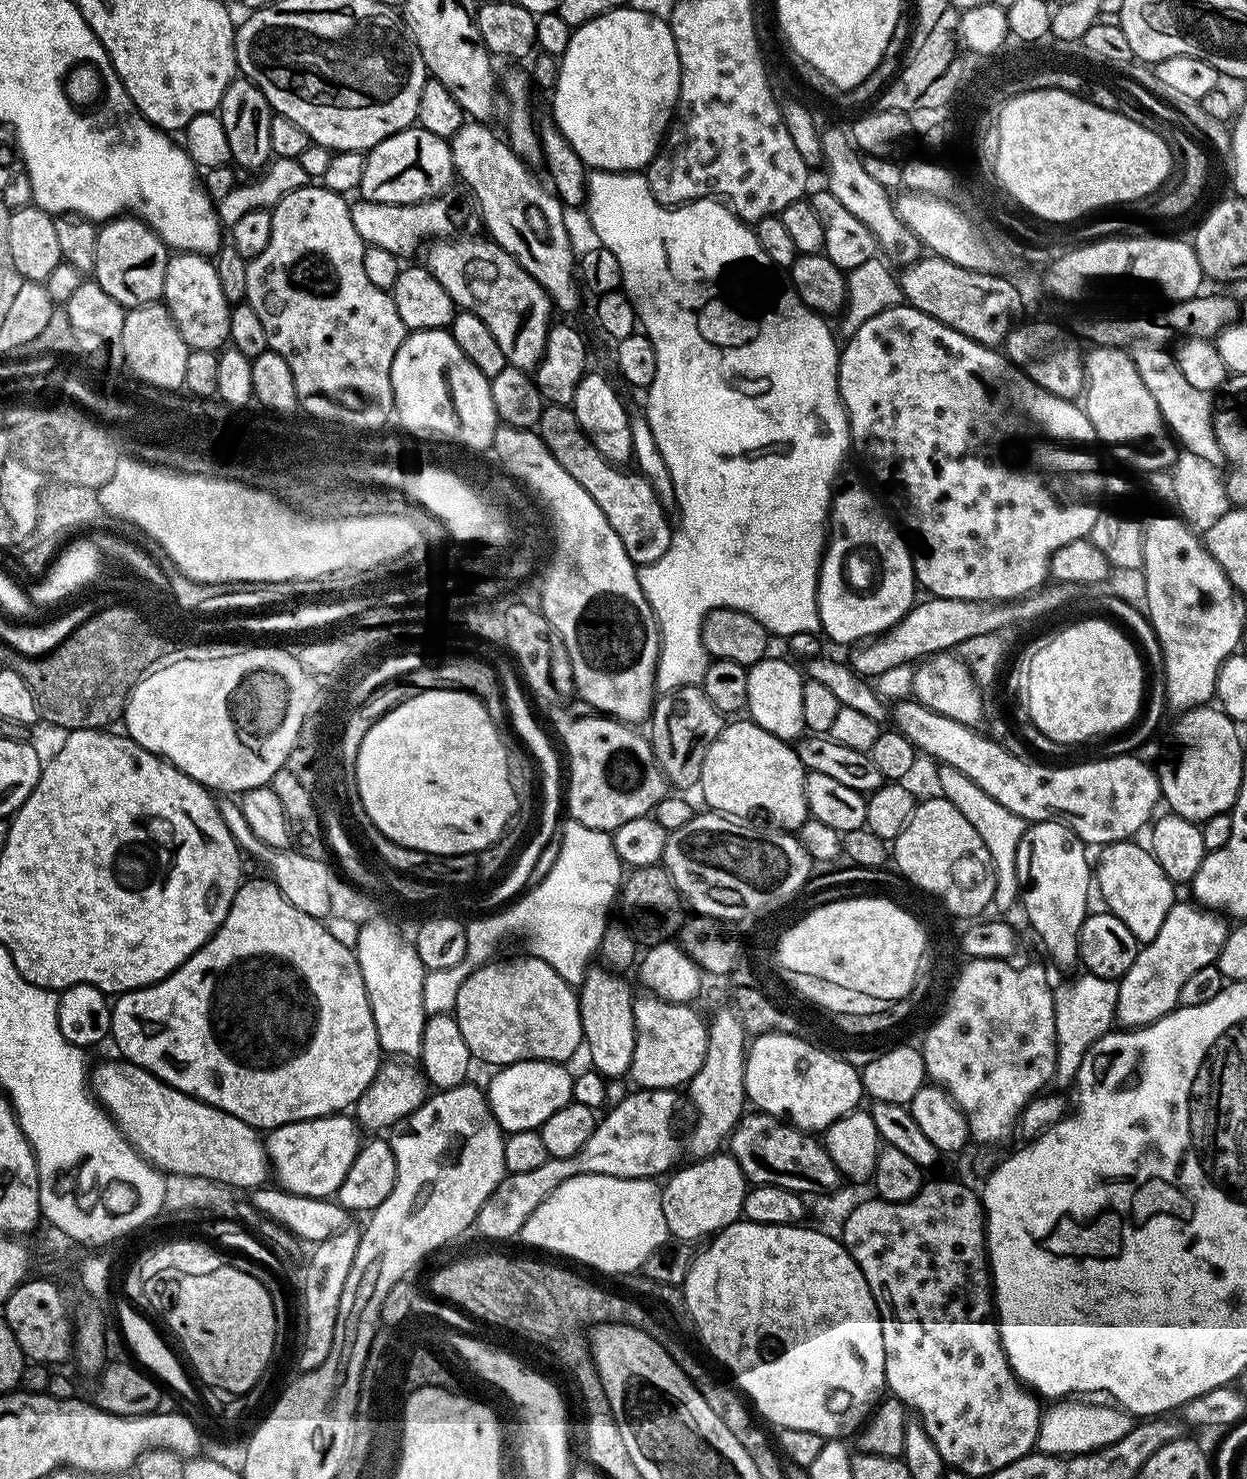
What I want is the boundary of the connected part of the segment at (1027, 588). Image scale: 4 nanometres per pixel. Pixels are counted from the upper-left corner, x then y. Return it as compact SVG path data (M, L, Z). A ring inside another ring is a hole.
M911 306L882 310L863 322L856 333L847 337L846 343L848 345L840 348L838 386L848 415L850 444L855 455L857 452L864 459L864 464L872 471L873 478L888 487L893 502L900 507L900 516L905 524L903 527L906 532L908 527L907 535L914 541L912 565L916 571L917 585L923 591L925 588L929 597L993 602L1018 600L1021 596L1035 592L1037 588L1045 587L1049 579L1050 558L1058 549L1066 546L1066 542L1091 537L1094 522L1102 511L1101 505L1096 505L1100 492L1102 496L1100 464L1092 453L1092 444L1097 443L1096 431L1083 407L1079 403L1058 398L1042 390L1042 386L1034 383L1007 355L1001 354L995 347L974 342L966 338L966 334L938 322L930 314L922 314L922 310Z

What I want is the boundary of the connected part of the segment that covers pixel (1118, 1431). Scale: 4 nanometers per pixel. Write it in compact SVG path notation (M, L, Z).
M1056 1402L1052 1409L1040 1417L1040 1429L1036 1448L1051 1456L1078 1456L1086 1452L1096 1452L1118 1442L1134 1427L1129 1413L1119 1406L1108 1404L1072 1404L1076 1402Z

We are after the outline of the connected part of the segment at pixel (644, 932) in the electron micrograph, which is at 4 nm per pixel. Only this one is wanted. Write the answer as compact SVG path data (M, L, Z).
M655 864L631 869L627 874L629 876L623 877L618 897L618 912L620 908L621 914L625 916L621 917L632 929L637 941L645 945L671 941L684 927L686 905L680 899L680 892L668 872L660 864Z

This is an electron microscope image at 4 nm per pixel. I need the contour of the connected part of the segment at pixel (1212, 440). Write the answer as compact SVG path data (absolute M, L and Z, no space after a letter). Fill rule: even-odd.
M1137 342L1131 345L1130 355L1134 366L1138 366L1138 374L1142 374L1142 382L1146 382L1146 390L1150 390L1154 402L1158 402L1158 410L1162 410L1164 423L1178 441L1179 447L1185 452L1193 452L1206 458L1207 462L1219 465L1222 453L1212 425L1213 397L1186 382L1175 355L1167 347Z

